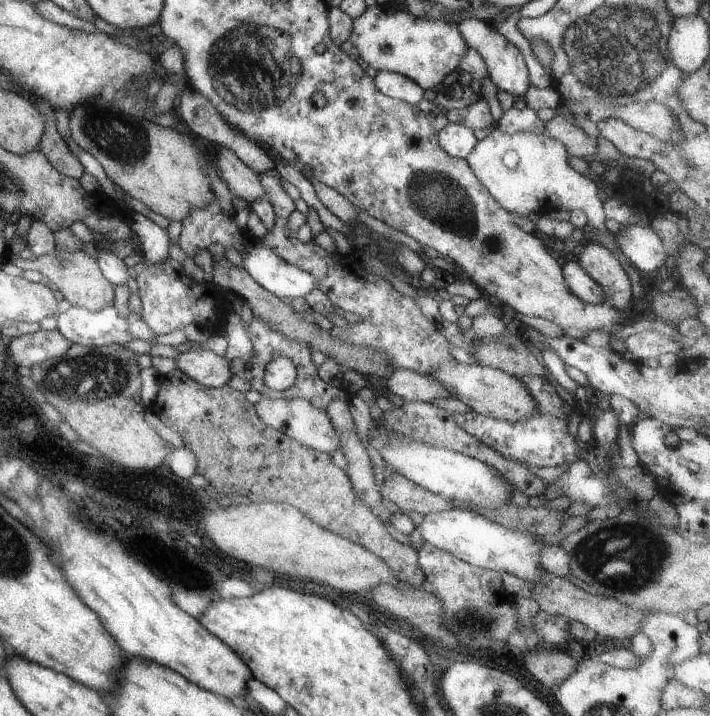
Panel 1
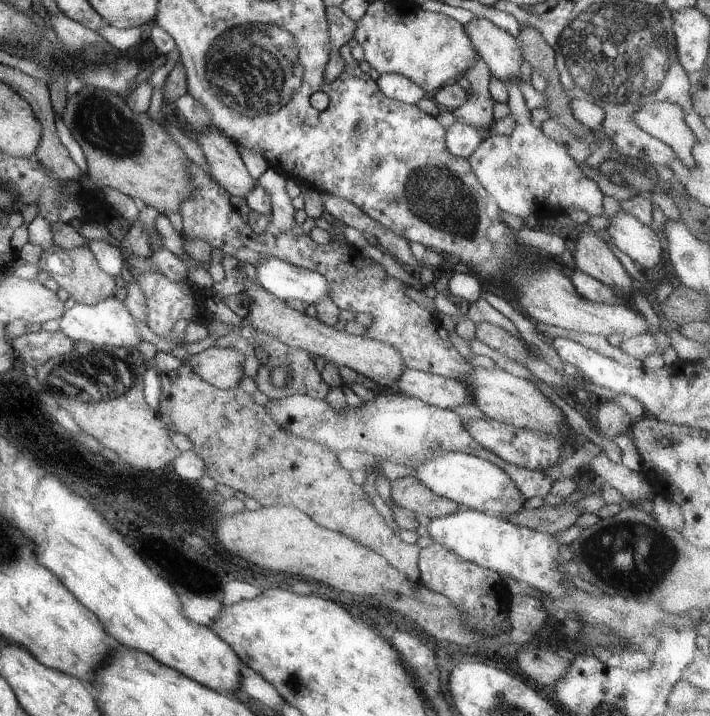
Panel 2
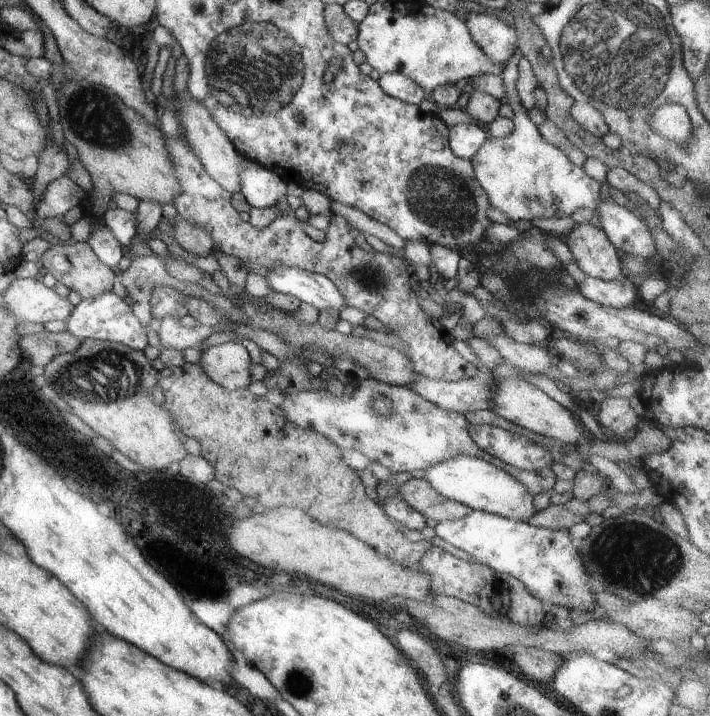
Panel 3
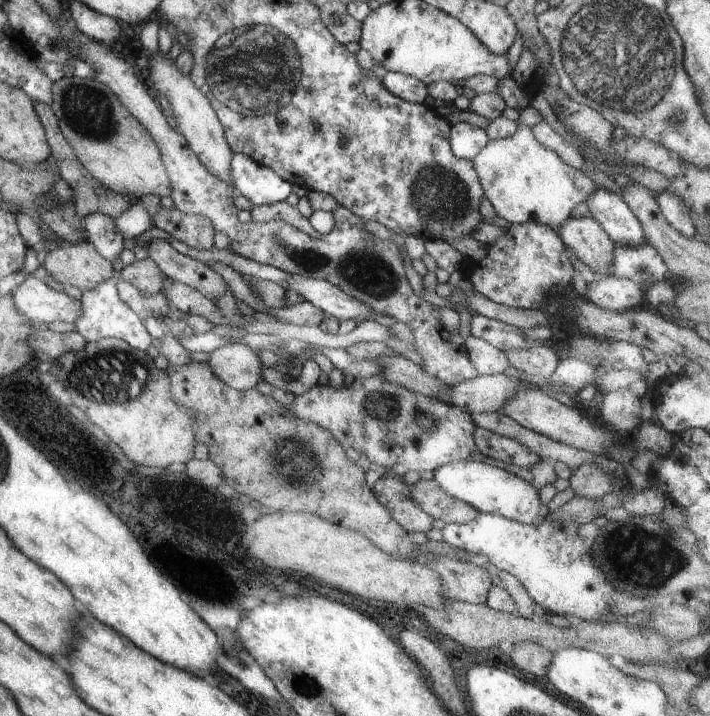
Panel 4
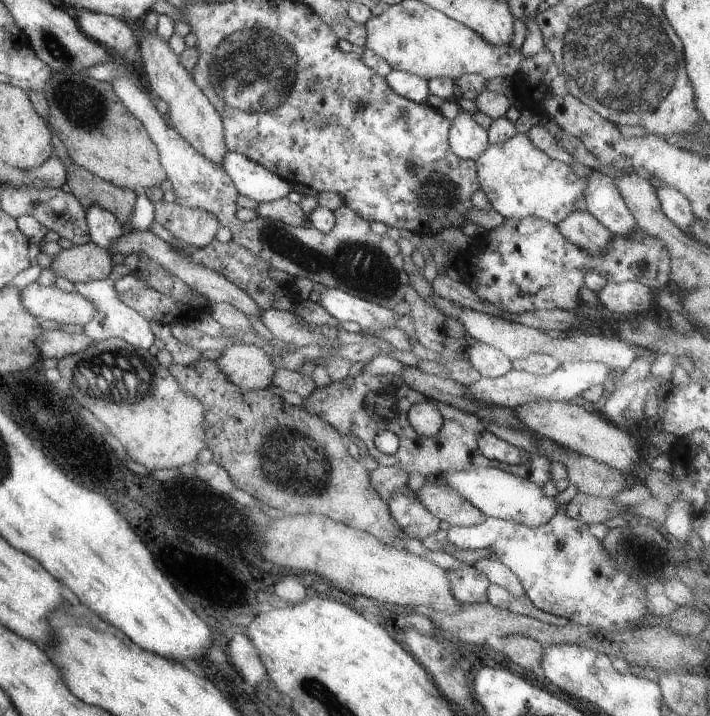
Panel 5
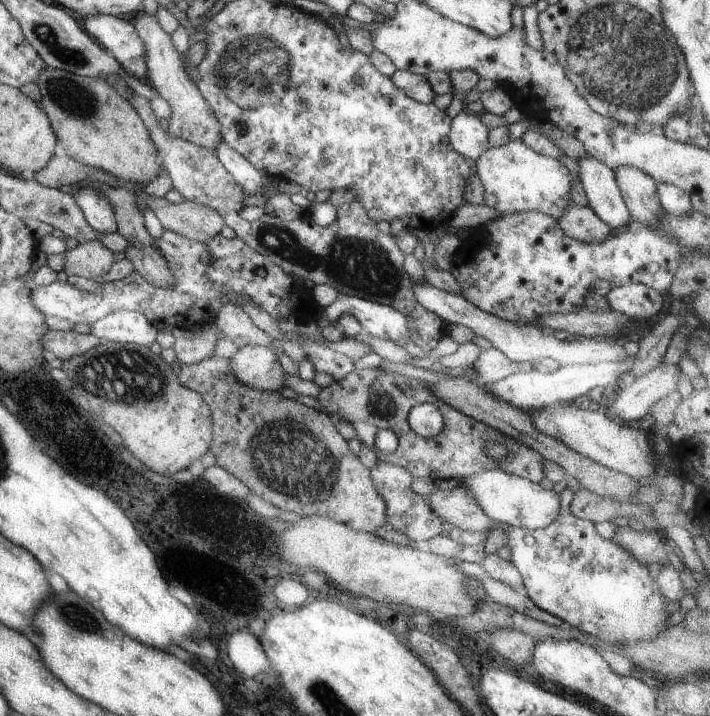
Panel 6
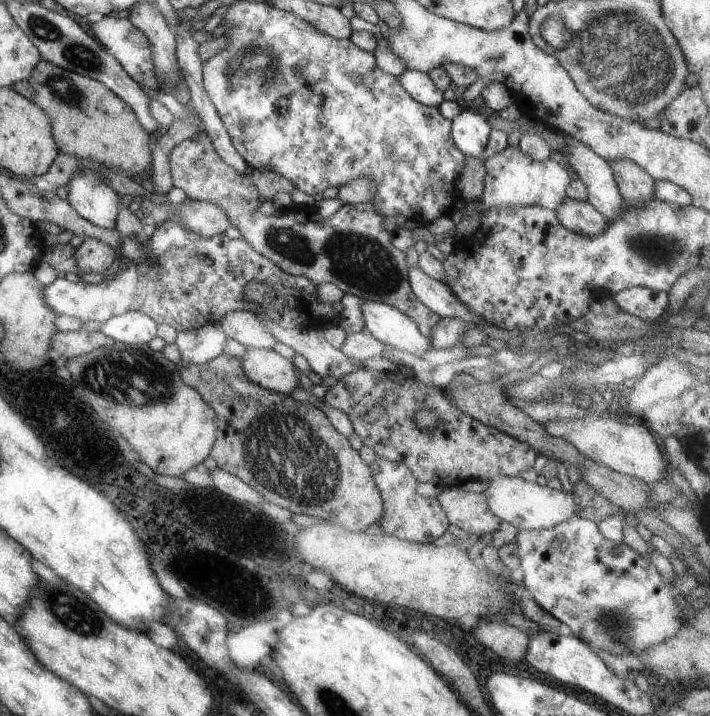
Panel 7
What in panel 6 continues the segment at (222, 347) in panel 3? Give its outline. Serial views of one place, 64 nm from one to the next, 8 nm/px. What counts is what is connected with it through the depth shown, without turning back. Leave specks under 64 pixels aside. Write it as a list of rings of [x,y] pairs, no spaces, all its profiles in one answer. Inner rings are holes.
[[[244,345],[228,359],[231,371],[243,385],[278,392],[285,386],[285,371],[268,347]]]

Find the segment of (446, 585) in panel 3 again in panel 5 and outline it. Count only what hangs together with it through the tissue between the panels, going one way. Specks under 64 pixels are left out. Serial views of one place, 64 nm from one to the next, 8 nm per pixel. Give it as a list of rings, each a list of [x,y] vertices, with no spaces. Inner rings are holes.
[[[459,566],[452,570],[445,570],[451,589],[461,603],[485,603],[487,601],[487,588],[490,584],[485,574],[475,566]]]

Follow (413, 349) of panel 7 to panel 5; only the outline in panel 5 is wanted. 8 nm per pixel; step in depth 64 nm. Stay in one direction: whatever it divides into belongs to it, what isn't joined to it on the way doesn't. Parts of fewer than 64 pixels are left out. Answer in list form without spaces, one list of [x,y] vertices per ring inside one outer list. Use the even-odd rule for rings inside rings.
[[[315,284],[314,291],[318,290],[320,290],[320,302],[317,303],[320,303],[328,311],[328,314],[331,314],[340,323],[342,321],[354,321],[361,326],[362,330],[367,330],[369,333],[374,331],[380,332],[384,328],[396,327],[396,321],[402,318],[388,307],[377,305],[338,289],[331,289],[324,285]]]

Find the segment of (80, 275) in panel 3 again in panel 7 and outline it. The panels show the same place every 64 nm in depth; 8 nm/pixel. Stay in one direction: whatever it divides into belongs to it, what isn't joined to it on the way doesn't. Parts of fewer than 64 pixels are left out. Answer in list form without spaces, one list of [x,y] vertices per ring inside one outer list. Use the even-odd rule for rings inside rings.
[[[86,237],[75,250],[78,268],[92,276],[101,275],[116,258],[115,248],[94,237]]]

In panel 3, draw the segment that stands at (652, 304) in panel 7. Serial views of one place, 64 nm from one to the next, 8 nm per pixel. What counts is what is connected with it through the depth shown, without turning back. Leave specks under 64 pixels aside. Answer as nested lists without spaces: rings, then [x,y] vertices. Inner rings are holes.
[[[586,275],[578,290],[588,300],[615,309],[632,307],[634,300],[641,298],[637,284],[628,277],[619,281],[605,281]]]

